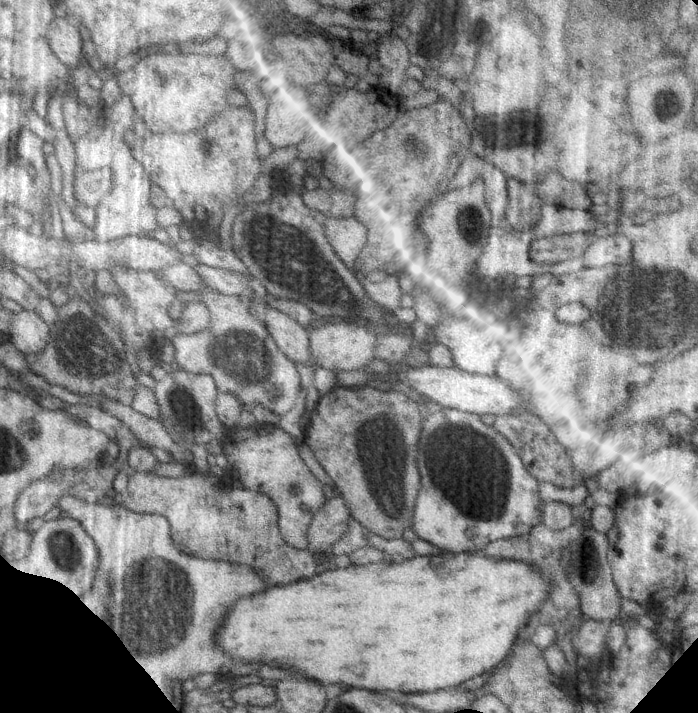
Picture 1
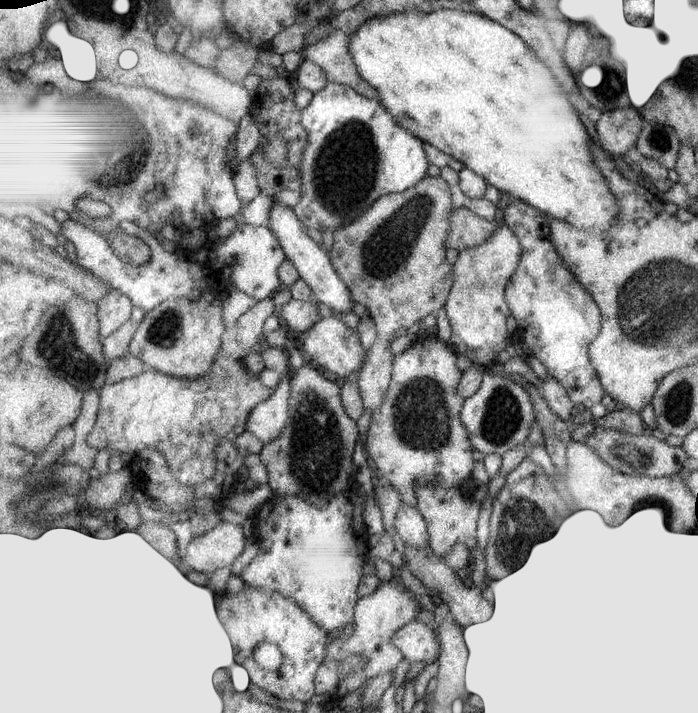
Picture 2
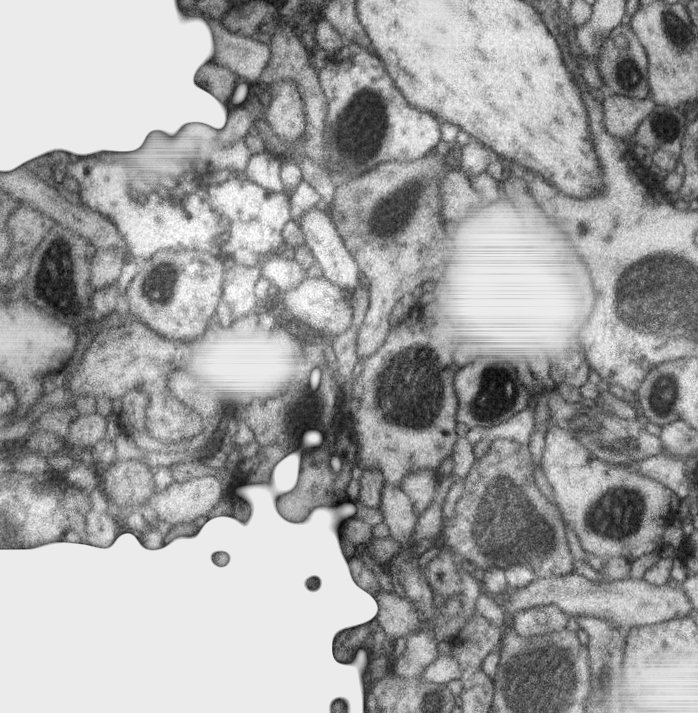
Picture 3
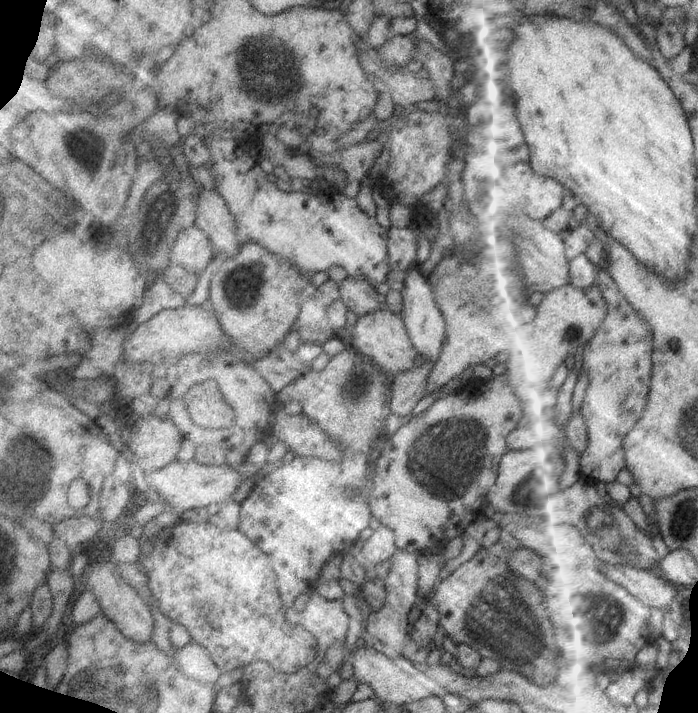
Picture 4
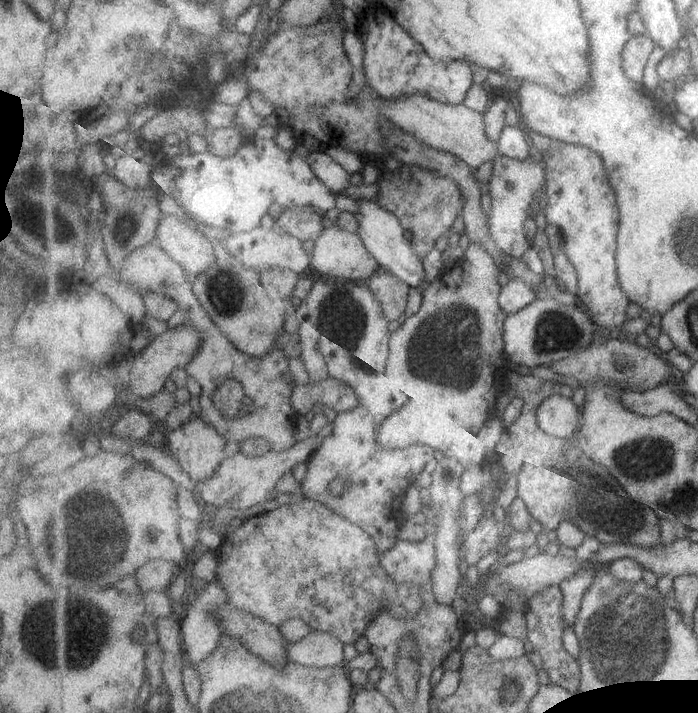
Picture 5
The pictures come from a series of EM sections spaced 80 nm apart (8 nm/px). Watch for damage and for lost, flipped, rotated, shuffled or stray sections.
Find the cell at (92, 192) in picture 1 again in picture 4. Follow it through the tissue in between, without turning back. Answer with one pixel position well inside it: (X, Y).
(401, 682)

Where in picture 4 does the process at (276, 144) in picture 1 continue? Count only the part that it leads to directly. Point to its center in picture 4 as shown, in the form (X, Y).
(192, 485)

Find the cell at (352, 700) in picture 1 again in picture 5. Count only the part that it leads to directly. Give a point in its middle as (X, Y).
(657, 8)

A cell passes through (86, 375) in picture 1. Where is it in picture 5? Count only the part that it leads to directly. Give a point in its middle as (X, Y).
(558, 486)

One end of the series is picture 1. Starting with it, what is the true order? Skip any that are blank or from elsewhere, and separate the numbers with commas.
1, 2, 3, 4, 5

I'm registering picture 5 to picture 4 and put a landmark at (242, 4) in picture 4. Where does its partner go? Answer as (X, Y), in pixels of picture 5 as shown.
(89, 0)

